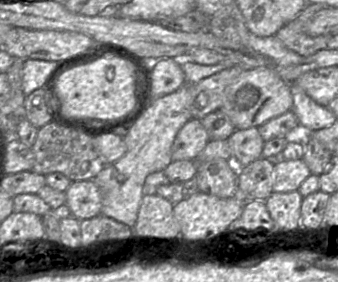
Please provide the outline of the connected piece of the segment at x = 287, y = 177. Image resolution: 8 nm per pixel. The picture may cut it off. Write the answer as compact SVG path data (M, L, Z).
M303 159L274 160L273 192L292 192L299 189L303 181L311 174Z

